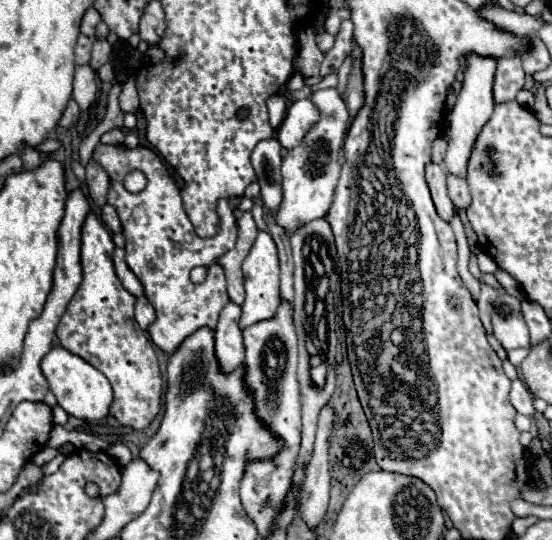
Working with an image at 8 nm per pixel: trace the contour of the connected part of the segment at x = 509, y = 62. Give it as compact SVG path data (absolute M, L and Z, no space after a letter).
M509 55L507 59L499 59L497 73L495 73L495 85L493 85L493 97L497 103L513 101L515 95L525 85L525 71L521 67L521 55Z

